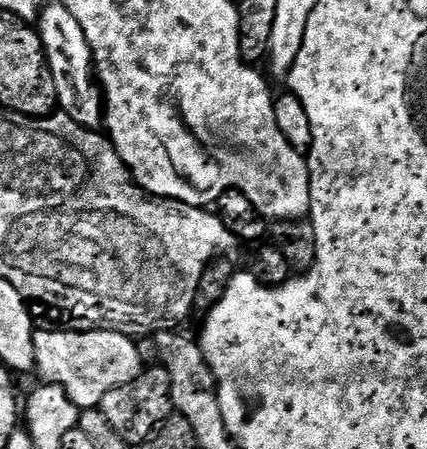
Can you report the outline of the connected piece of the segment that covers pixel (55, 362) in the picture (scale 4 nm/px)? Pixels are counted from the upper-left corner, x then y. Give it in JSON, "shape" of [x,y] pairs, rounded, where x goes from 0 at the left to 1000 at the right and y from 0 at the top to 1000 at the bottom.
{"shape":[[[101,735],[80,748],[84,826],[112,855],[143,860],[187,911],[230,911],[265,869],[302,855],[335,826],[330,788],[319,766],[269,735]]]}

